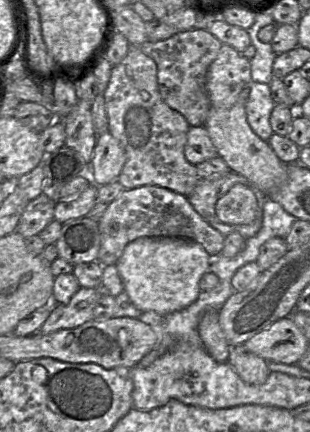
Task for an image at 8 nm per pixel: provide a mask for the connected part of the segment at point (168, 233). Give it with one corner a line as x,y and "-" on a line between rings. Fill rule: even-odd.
146,185
124,189
108,204
98,220
100,249
97,262
116,264
128,243
140,237
176,237
199,243
210,256
221,254
225,236
210,226
193,208
187,197
167,188

